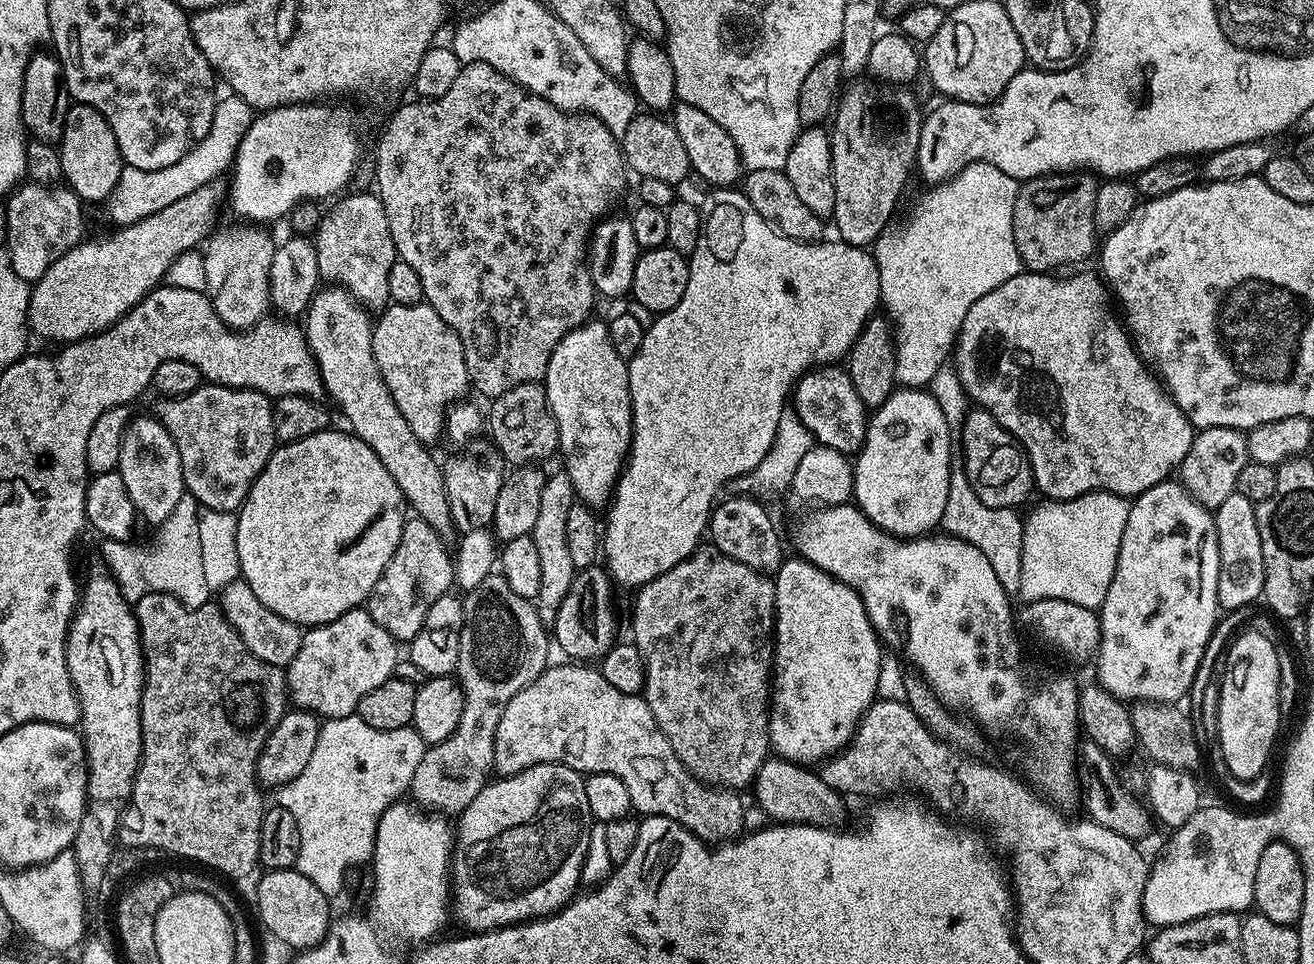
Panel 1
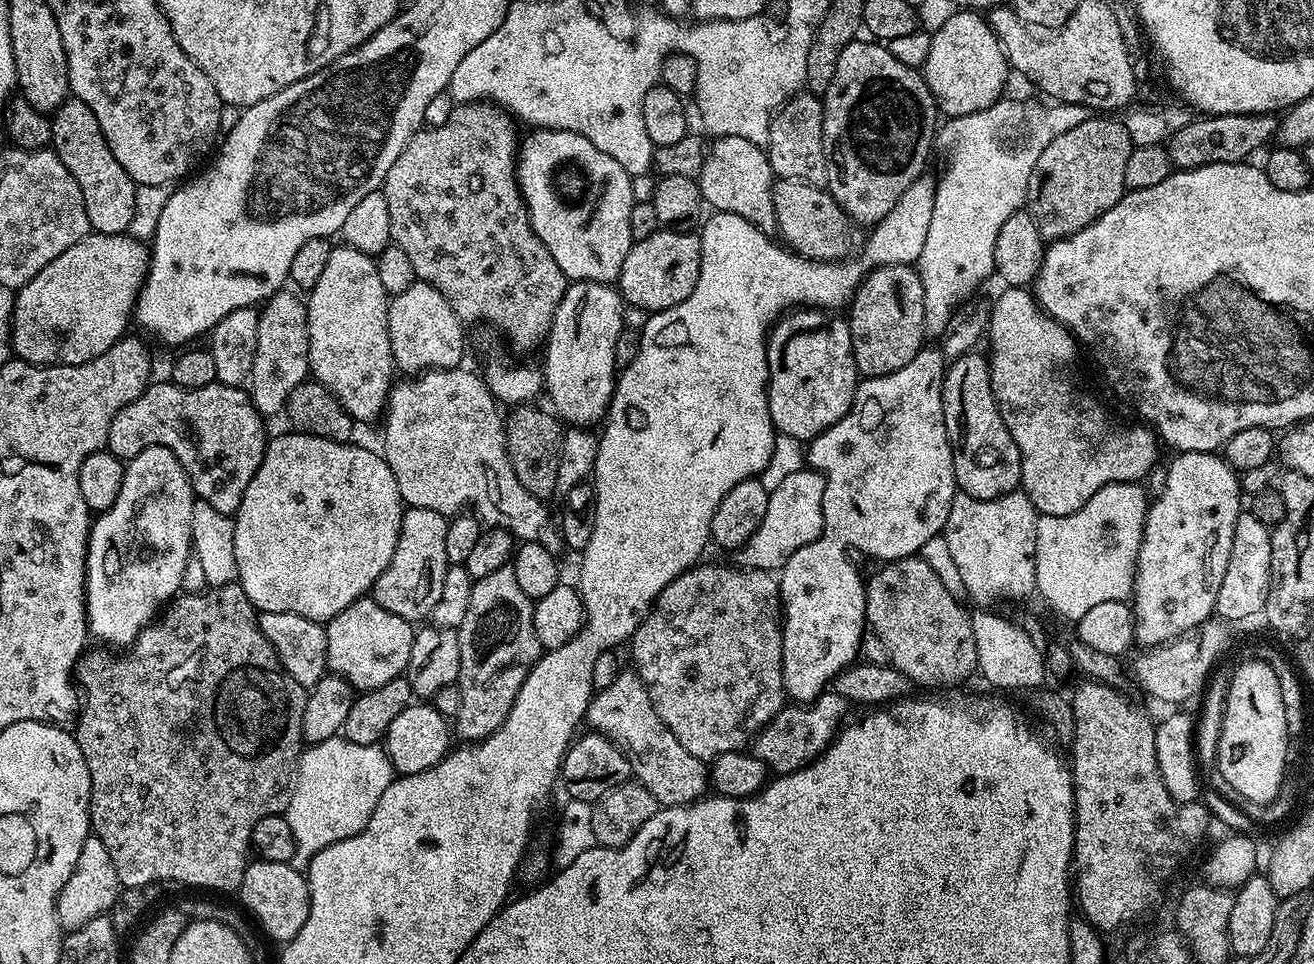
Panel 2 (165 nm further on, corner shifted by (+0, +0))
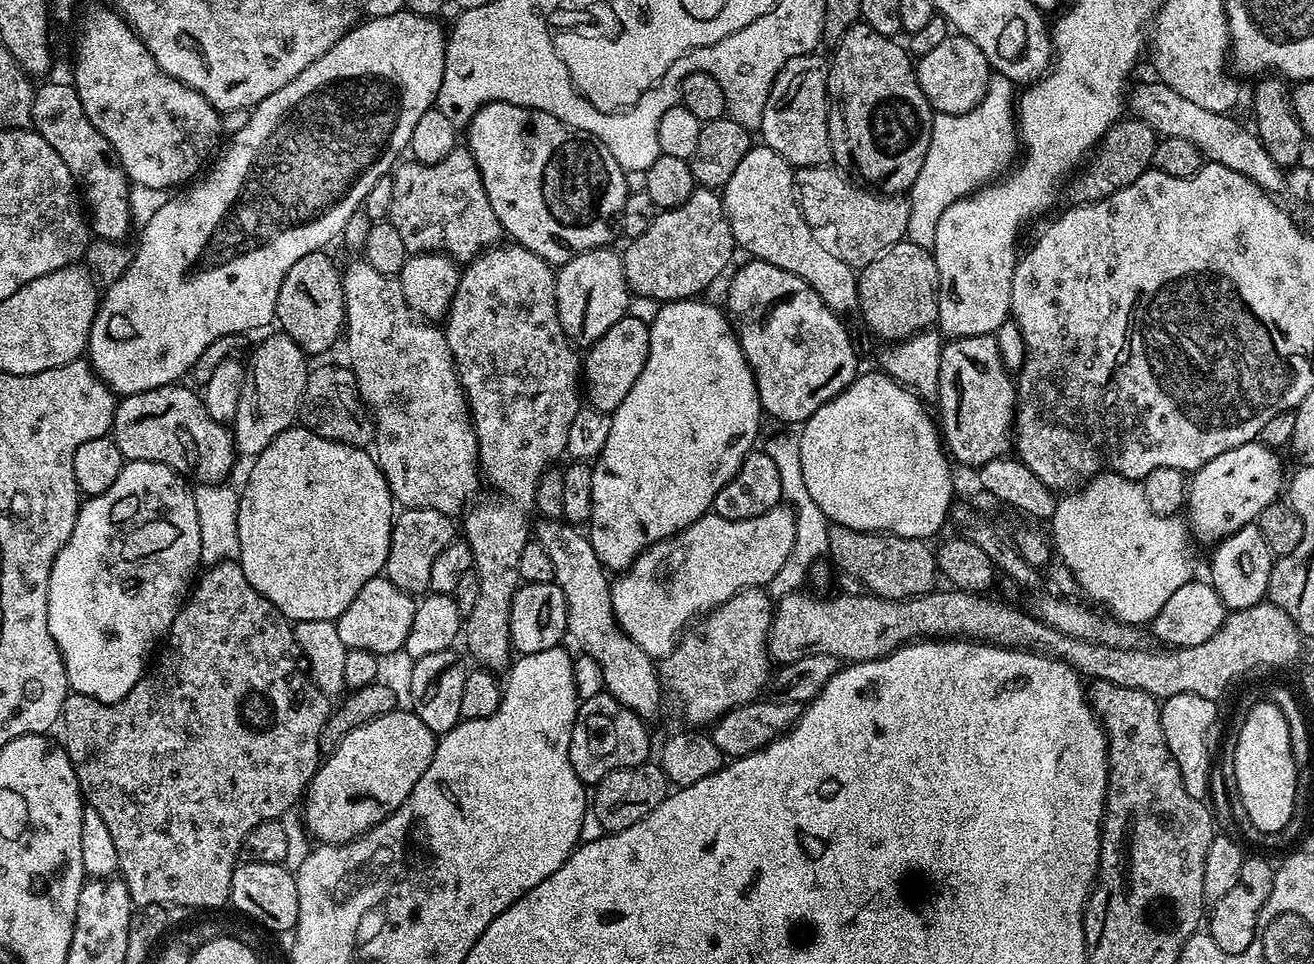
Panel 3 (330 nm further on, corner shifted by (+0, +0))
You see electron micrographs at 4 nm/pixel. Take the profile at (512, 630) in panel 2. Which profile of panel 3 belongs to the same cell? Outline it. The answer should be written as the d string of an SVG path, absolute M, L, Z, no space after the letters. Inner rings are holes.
M515 242L489 248L461 271L458 290L448 307L443 329L464 397L468 399L468 413L472 416L480 451L480 471L483 479L487 483L489 480L500 495L481 504L473 503L462 516L462 536L470 546L472 567L480 580L478 602L474 602L474 610L470 610L463 621L462 636L465 641L468 639L475 663L489 672L500 674L514 659L510 610L514 594L522 583L518 561L522 549L530 543L528 515L533 515L536 506L536 484L546 469L553 467L559 456L565 455L570 422L574 422L574 414L578 414L582 407L582 360L580 356L576 357L577 349L562 330L558 318L553 265Z

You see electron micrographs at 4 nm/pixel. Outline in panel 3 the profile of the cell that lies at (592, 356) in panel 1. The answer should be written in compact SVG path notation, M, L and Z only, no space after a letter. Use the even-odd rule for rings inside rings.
M609 246L586 250L570 258L570 262L559 265L556 272L558 318L562 322L562 330L573 345L591 346L627 313L630 289L621 253L614 249Z

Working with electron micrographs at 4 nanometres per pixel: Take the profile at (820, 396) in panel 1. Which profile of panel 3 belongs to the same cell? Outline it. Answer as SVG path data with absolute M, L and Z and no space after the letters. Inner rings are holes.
M749 259L748 264L744 264L732 276L732 281L728 284L728 304L726 303L726 311L728 318L732 322L732 329L736 331L736 336L740 339L742 346L742 354L746 358L746 362L750 366L750 370L756 379L756 389L760 395L760 407L765 413L768 412L776 420L781 420L781 425L792 426L788 424L803 425L805 420L809 420L814 414L814 410L818 410L818 406L822 406L826 402L830 402L830 398L838 395L843 388L849 388L853 380L858 375L856 369L856 348L852 345L852 336L844 329L844 324L839 315L828 309L826 302L822 302L822 298L818 298L815 290L806 283L802 278L798 278L798 274L790 274L790 270L782 270L778 266L770 266L770 262L762 262L761 260Z

